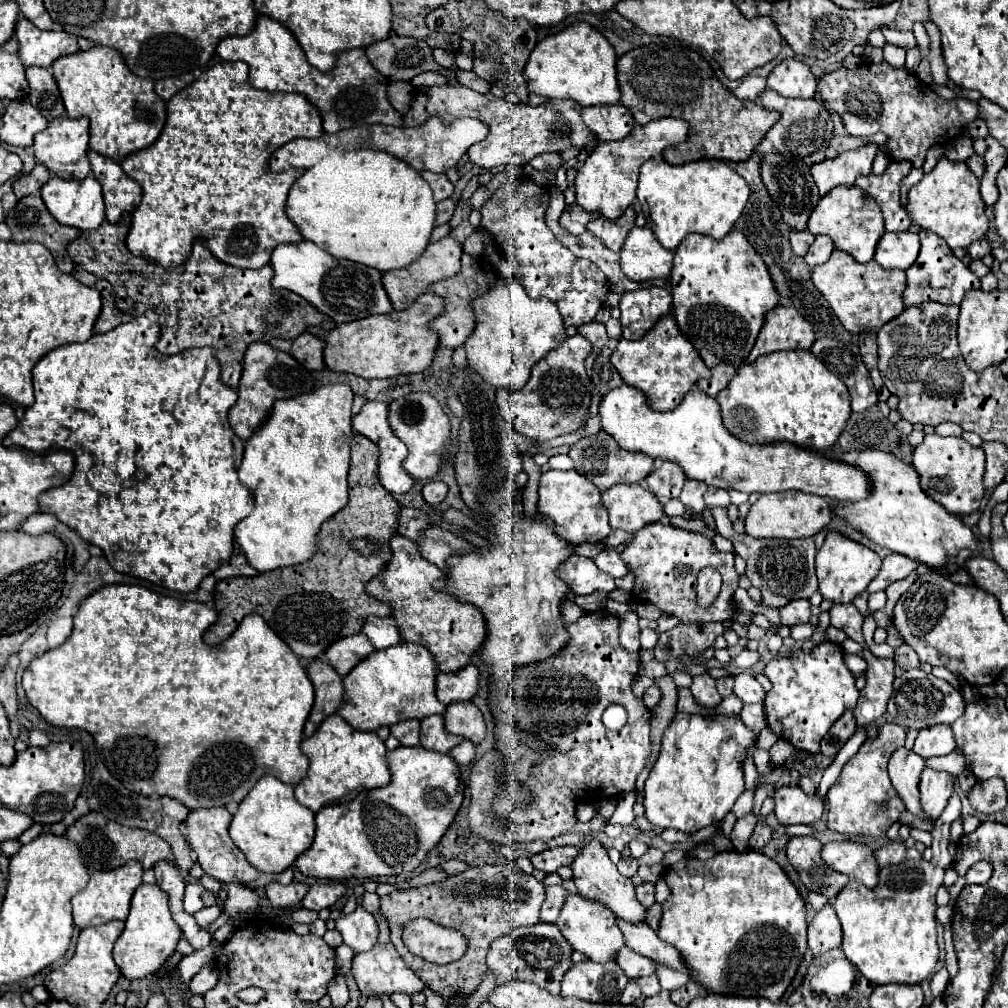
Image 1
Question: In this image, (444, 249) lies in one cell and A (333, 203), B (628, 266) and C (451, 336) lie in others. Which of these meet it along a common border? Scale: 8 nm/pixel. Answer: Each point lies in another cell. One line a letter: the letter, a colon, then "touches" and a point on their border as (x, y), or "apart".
A: touches (410, 262)
B: apart
C: touches (448, 276)

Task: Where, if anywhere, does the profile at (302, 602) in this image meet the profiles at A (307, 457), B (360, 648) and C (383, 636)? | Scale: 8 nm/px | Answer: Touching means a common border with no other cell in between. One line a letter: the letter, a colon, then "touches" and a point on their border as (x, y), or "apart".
A: touches (324, 520)
B: touches (338, 640)
C: touches (372, 614)

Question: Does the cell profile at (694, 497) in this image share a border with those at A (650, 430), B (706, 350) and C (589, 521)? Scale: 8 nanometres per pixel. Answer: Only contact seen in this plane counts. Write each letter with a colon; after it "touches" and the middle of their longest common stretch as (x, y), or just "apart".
A: touches (698, 480)
B: apart
C: apart

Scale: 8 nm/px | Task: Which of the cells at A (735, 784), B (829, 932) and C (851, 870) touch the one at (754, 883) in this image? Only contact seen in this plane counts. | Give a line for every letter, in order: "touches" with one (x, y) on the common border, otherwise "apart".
A: apart
B: touches (806, 934)
C: apart

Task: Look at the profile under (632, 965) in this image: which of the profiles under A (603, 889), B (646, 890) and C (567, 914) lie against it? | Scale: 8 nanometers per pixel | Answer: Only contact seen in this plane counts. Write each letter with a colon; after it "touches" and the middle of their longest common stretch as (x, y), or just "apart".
A: apart
B: apart
C: touches (616, 952)

